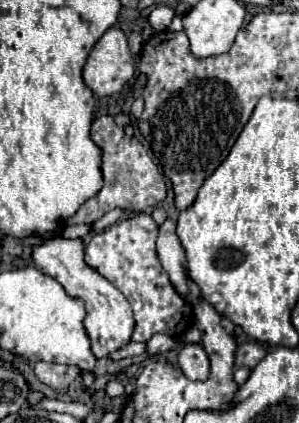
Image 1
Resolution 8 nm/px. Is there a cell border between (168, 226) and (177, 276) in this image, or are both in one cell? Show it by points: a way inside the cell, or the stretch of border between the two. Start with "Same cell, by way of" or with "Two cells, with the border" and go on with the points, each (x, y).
Same cell, by way of (168, 251)

